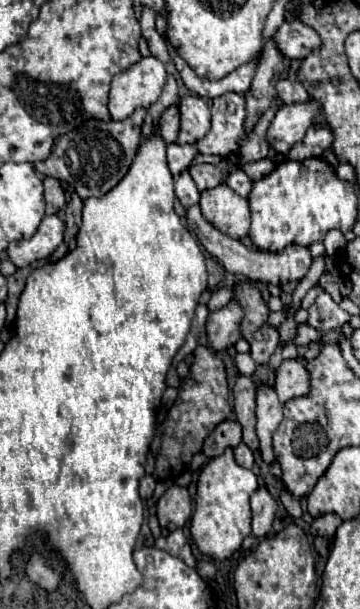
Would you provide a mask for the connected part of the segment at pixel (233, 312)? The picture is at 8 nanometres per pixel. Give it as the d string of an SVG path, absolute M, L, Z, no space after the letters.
M233 298L221 310L209 314L207 334L209 334L209 344L215 352L233 346L241 338L239 326L243 322L243 316L245 316L245 310L237 302L237 298Z

